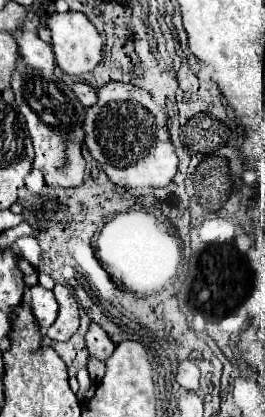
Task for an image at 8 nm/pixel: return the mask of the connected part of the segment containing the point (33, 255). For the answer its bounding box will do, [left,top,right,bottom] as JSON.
[16,238,40,270]

